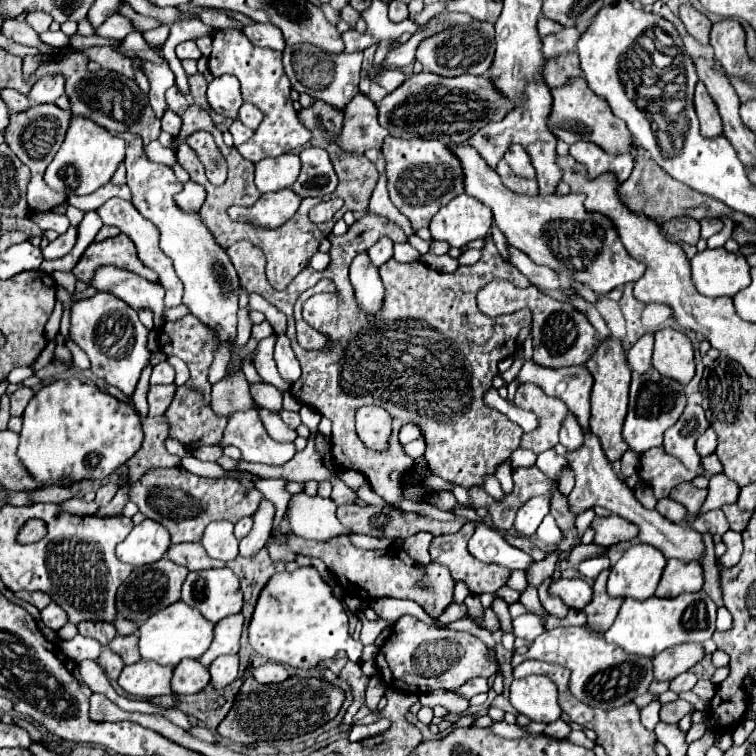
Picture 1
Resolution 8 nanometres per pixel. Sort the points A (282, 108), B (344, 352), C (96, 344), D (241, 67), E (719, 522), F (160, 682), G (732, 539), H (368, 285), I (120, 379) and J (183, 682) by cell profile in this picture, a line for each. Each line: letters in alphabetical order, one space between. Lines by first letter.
A D
B
C I
E
F
G
H
J

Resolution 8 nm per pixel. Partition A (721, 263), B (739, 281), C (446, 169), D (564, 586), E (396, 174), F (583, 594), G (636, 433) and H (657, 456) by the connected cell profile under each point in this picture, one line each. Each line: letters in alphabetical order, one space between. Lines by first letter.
A B
C E
D F
G
H

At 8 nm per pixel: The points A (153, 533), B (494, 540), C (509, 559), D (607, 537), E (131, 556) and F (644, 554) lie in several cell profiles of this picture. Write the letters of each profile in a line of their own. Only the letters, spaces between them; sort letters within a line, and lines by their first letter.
A E
B C
D
F

